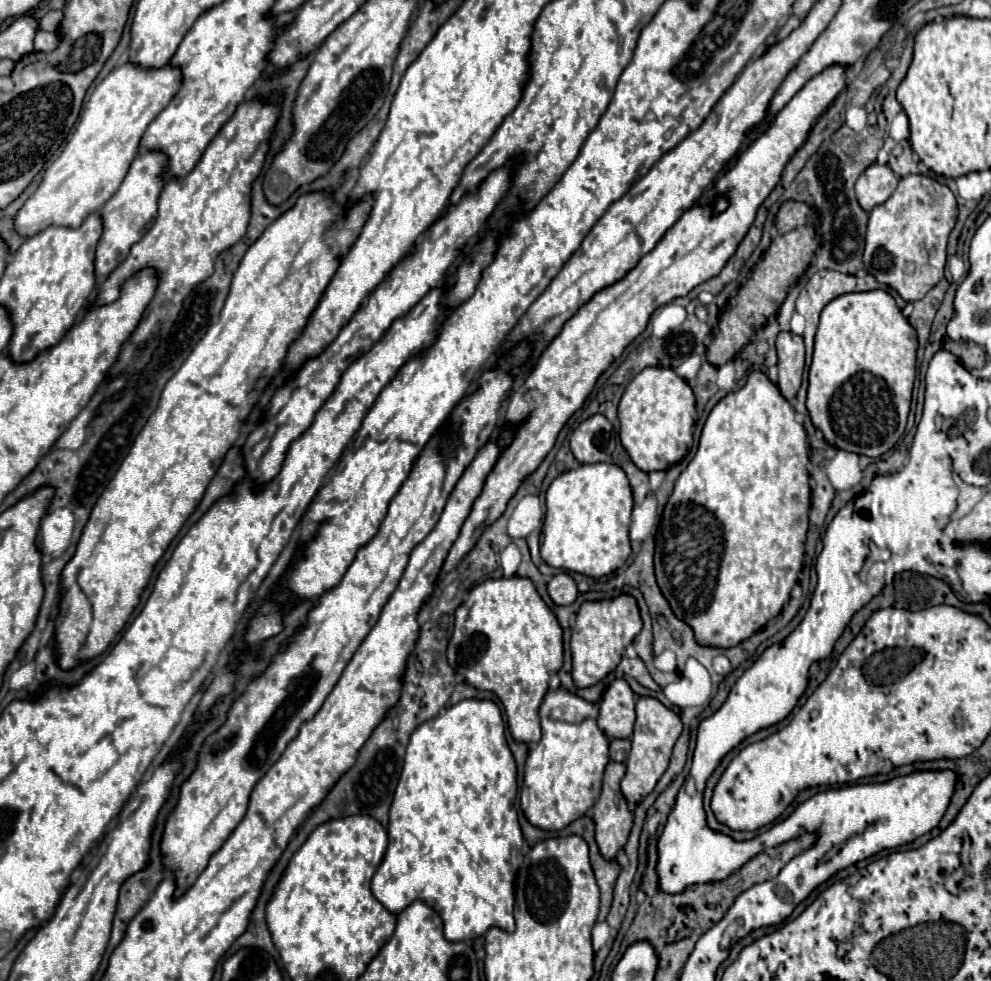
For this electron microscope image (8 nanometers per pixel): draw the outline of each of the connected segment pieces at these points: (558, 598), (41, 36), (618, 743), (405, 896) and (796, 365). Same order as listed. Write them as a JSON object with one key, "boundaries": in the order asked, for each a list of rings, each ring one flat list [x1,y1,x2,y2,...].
{"boundaries":[[[557,574,547,584,547,592,557,606,569,606,577,598,577,584,569,574]],[[39,30,35,36,35,50,37,52,51,52,59,46,59,36,55,32]],[[611,740,609,748,611,748,611,760,613,762,625,762,627,754,631,750,631,740]],[[461,700,459,704,445,708,443,712,439,712,437,718,423,722,409,740,407,746,407,756,405,756,405,764,403,764,403,772,393,796,393,804,389,810,389,826,387,826,387,834,389,834,389,848,385,852,385,858,381,862,381,866,377,868,373,882,371,882,371,892,373,896,391,912,391,914,399,914,403,912,411,902,421,900,425,902,429,908,433,908,445,926,445,938,449,942,469,942,475,940,479,936,483,936,489,928,497,926,505,932,513,932,515,930,515,920,513,920,513,902,515,902,515,894,513,894,513,880,515,880,515,872,523,862,523,834,519,828,519,820,517,820,517,810,515,810,515,796,517,796,517,768,515,768,515,760,513,754,507,746,505,740,505,726,503,726,503,718,501,718,501,710,497,708,495,702,491,700]],[[781,332,777,336,777,366,779,366,779,390,787,400,793,400,803,376,805,366,805,346,803,338,791,332]]]}

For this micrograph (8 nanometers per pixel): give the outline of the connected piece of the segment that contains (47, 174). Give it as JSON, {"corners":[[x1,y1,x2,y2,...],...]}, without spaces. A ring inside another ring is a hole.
{"corners":[[131,62,115,68,89,96,57,160,44,171,39,188,25,200,25,204,15,214,13,230,23,238,31,238,51,224,65,228,79,228,89,214,97,212,115,194,115,188,119,188,119,184,123,182,123,176,127,174,131,160,137,156,141,136,145,134,151,120,171,102,179,86,181,86,181,72,179,68,173,68,169,64,159,70,145,70,133,66]]}

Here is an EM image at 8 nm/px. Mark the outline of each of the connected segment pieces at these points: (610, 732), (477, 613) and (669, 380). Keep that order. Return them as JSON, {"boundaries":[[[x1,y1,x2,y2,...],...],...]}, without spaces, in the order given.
{"boundaries":[[[613,680,599,702,599,728,607,738,631,738,635,724,635,694,625,680]],[[529,578,485,580,455,610,455,628,447,646,447,660,475,690,489,690,501,700,513,740,535,744,541,740,541,700,549,688,551,672,557,672,563,664,561,636,563,630,555,614,541,600]],[[645,368,625,388,619,402,619,438,633,464,643,472,667,470,693,444,695,396,689,384,671,368]]]}

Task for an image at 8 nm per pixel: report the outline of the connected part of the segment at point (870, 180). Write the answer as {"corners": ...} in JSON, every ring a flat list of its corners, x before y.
{"corners":[[873,164,869,166,857,180,857,200,865,212,871,212,875,206,883,204,893,190,897,188,899,178,893,174,893,170,885,164]]}

